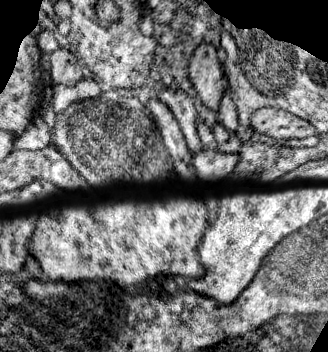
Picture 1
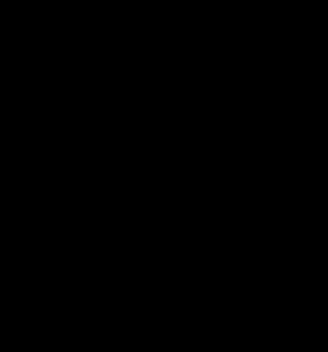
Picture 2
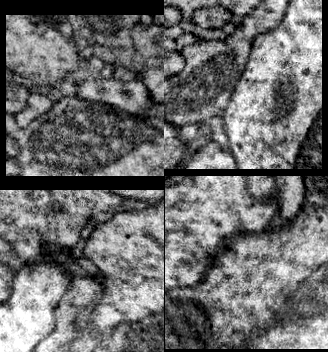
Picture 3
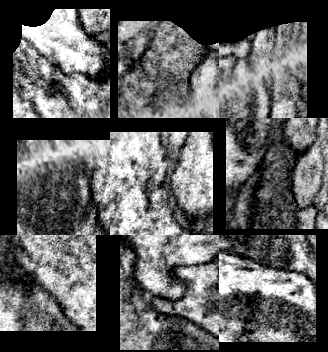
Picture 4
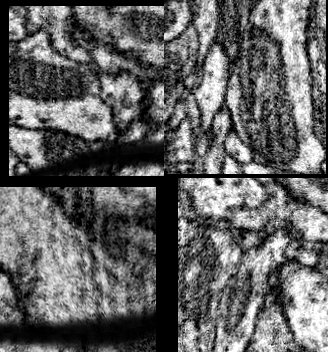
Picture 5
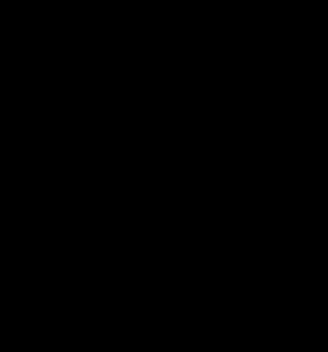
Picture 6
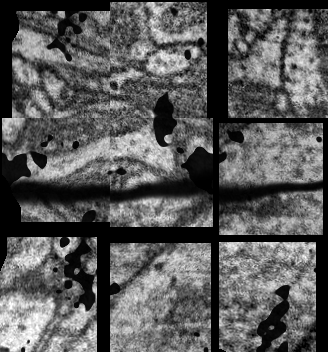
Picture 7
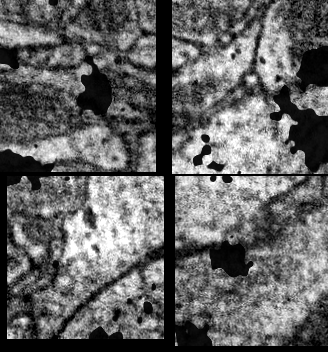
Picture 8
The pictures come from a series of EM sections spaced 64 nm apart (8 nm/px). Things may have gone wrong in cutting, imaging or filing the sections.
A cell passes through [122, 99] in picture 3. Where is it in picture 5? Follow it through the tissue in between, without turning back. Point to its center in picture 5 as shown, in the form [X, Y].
[210, 96]

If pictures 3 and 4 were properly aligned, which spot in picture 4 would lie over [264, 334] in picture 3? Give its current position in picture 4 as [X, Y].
[11, 253]

